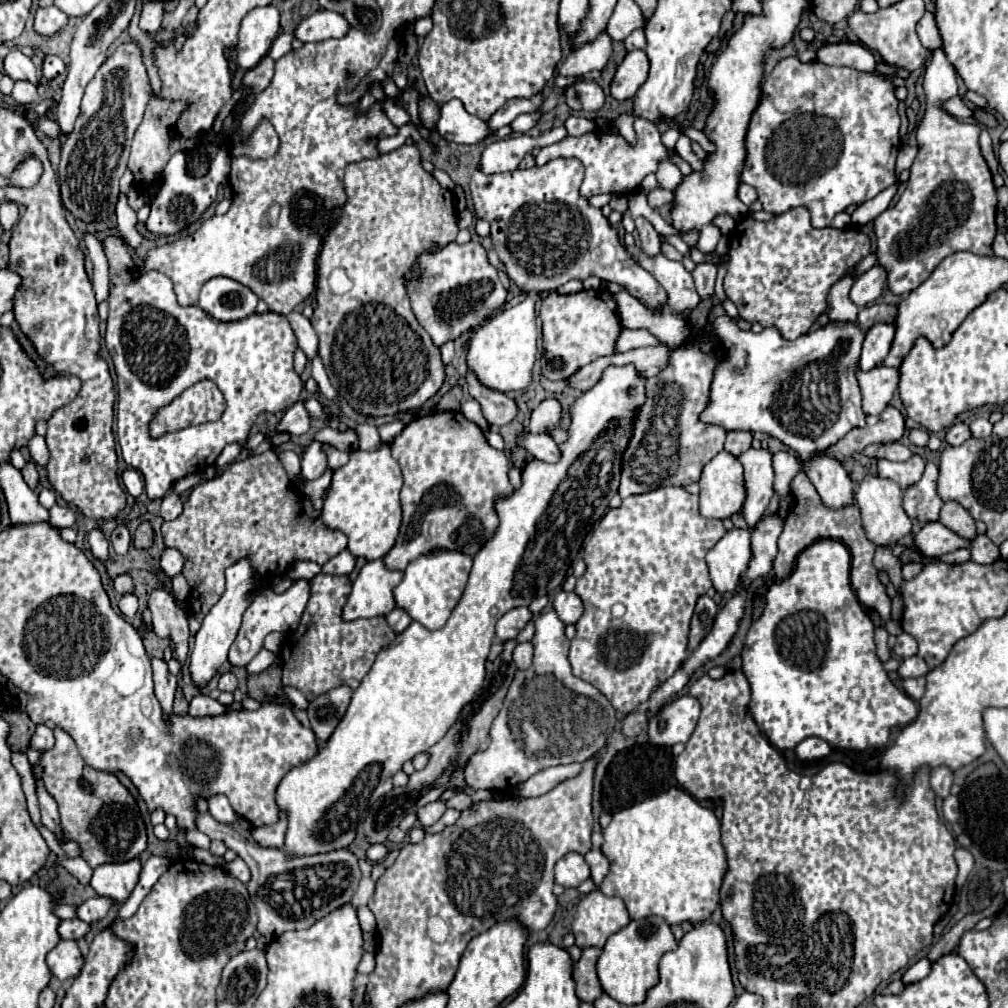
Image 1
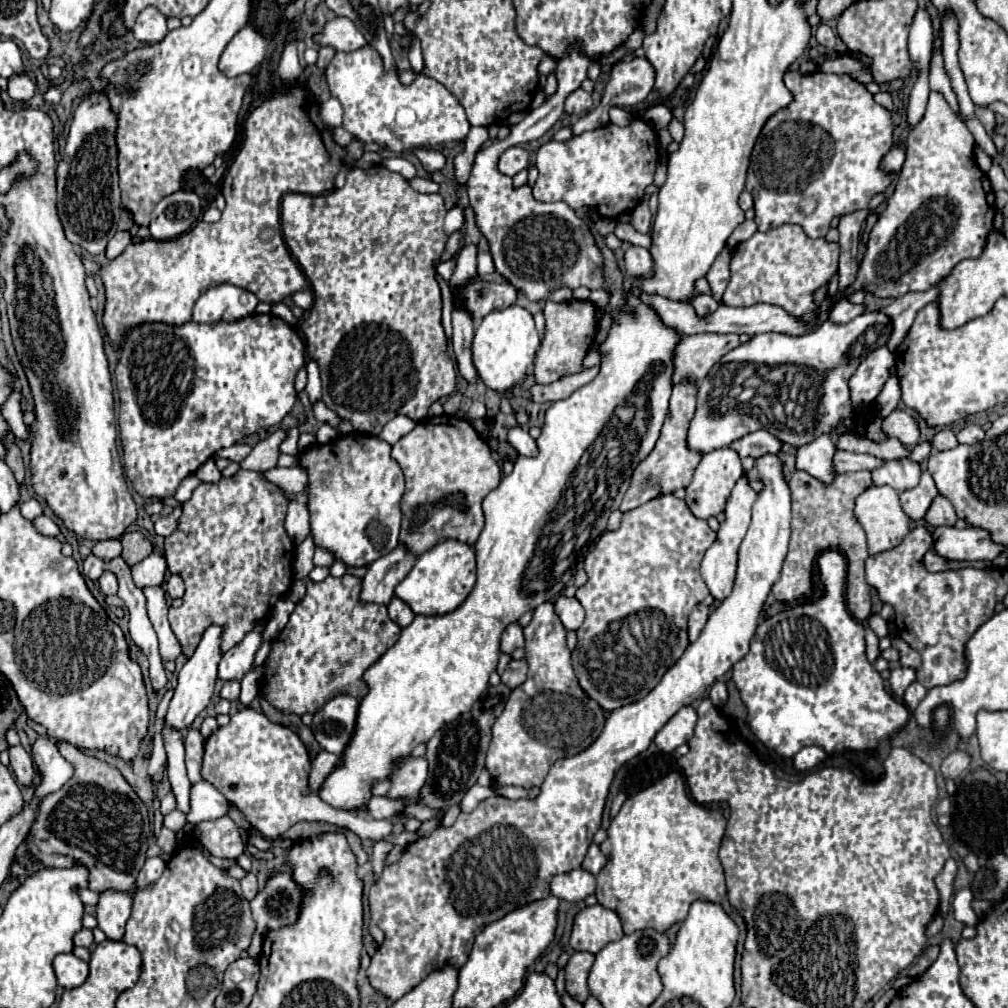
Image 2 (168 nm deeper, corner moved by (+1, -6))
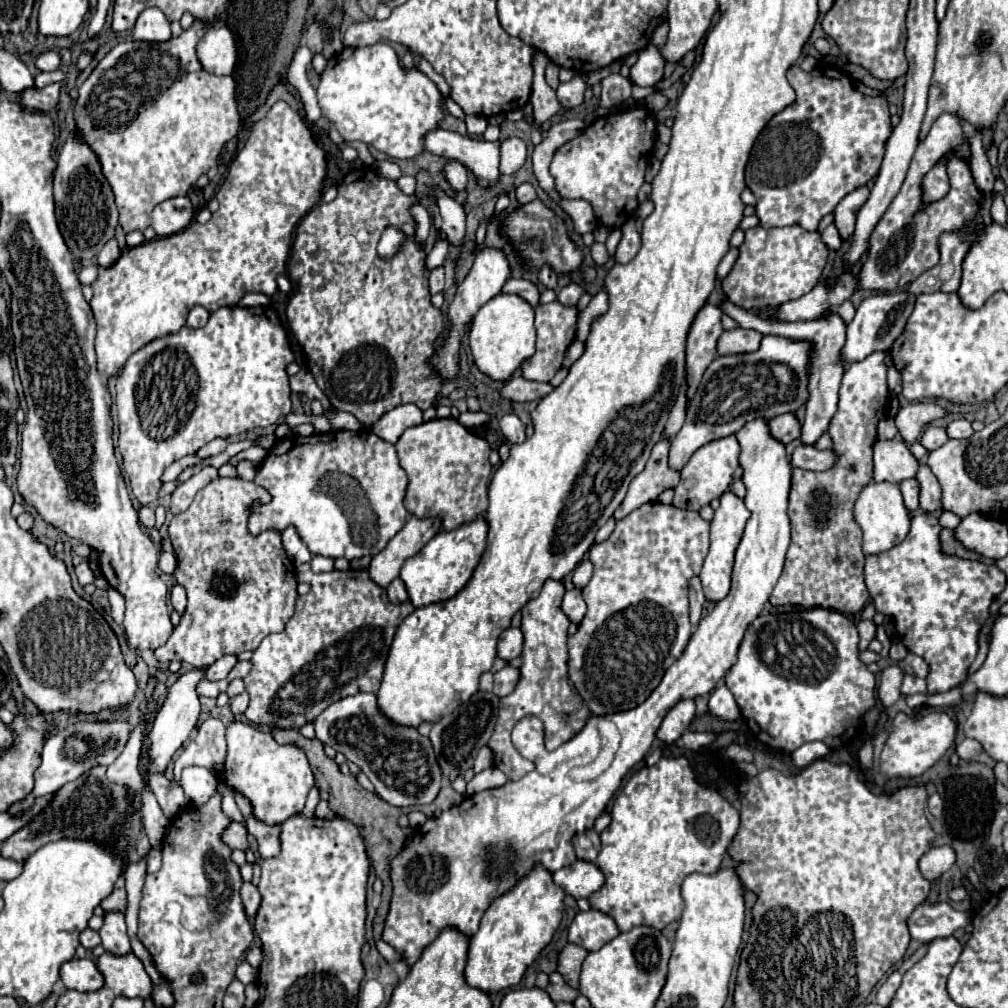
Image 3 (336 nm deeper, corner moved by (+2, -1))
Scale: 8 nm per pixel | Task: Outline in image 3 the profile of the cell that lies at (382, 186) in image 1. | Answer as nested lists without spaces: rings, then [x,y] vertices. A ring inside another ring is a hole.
[[[356,169],[356,171],[350,171],[342,185],[338,187],[338,197],[332,201],[332,203],[320,203],[316,207],[312,207],[306,217],[300,221],[298,229],[296,229],[296,239],[294,239],[294,245],[292,245],[292,253],[290,253],[290,259],[288,259],[288,277],[294,285],[294,291],[292,291],[292,297],[288,301],[288,307],[286,307],[286,317],[288,317],[288,325],[290,325],[290,331],[294,333],[296,341],[300,343],[302,351],[306,353],[306,359],[308,359],[308,369],[310,373],[314,375],[318,387],[324,391],[324,395],[330,399],[330,403],[334,405],[334,409],[338,411],[348,411],[352,415],[356,415],[356,419],[364,425],[364,427],[370,427],[374,425],[386,411],[398,407],[398,405],[404,405],[404,403],[414,403],[418,405],[422,411],[426,411],[428,407],[434,405],[434,399],[436,395],[440,393],[440,381],[436,381],[436,377],[432,377],[432,369],[428,369],[428,357],[432,355],[432,349],[436,347],[436,339],[444,333],[444,315],[440,313],[440,309],[432,307],[430,303],[430,293],[428,293],[428,273],[424,269],[424,259],[426,259],[426,253],[422,247],[418,247],[416,243],[416,221],[414,217],[410,215],[408,207],[412,203],[418,203],[418,197],[416,195],[404,195],[398,185],[390,179],[384,179],[384,177],[378,177],[372,169]],[[388,225],[396,225],[400,227],[404,233],[406,233],[406,241],[400,249],[400,253],[396,253],[396,257],[392,259],[380,259],[378,253],[376,253],[376,245],[378,245],[378,239],[382,235],[382,231],[388,227]]]

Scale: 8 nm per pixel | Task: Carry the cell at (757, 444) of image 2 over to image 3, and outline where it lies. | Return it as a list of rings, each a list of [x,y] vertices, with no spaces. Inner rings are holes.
[[[784,413],[780,417],[774,417],[770,421],[770,429],[772,429],[772,435],[782,443],[790,443],[800,437],[800,421],[794,413]]]

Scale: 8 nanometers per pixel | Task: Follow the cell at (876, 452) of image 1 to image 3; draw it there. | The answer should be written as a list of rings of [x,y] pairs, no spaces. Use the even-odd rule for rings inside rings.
[[[798,445],[792,453],[792,467],[800,467],[800,469],[810,469],[810,471],[824,471],[828,467],[832,467],[832,461],[836,461],[836,455],[826,449],[826,451],[818,451],[812,445]]]

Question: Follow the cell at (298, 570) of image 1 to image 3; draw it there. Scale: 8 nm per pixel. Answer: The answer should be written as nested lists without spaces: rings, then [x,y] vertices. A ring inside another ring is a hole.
[[[314,555],[314,557],[312,557],[312,561],[310,561],[310,565],[312,565],[312,571],[314,571],[314,573],[324,573],[324,571],[334,571],[334,559],[330,559],[330,557],[322,557],[322,555]]]

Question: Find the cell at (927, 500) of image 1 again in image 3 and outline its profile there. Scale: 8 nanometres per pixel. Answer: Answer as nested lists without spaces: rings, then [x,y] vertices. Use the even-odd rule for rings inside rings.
[[[906,479],[900,483],[900,491],[904,497],[904,505],[908,511],[916,511],[918,509],[918,495],[920,495],[920,487],[916,485],[916,479]]]

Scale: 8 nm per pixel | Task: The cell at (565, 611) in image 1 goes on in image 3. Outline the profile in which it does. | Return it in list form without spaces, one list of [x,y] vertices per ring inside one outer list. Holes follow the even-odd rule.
[[[580,589],[566,591],[564,601],[562,601],[562,611],[566,613],[566,617],[568,617],[572,623],[580,623],[580,621],[582,621],[582,617],[586,615],[586,603],[584,603],[584,599],[582,599]]]

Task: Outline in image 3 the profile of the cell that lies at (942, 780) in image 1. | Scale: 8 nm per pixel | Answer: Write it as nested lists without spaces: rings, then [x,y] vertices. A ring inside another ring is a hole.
[[[964,739],[958,747],[956,747],[956,753],[960,755],[960,759],[964,761],[972,761],[976,753],[982,753],[982,745],[976,741],[976,739]]]

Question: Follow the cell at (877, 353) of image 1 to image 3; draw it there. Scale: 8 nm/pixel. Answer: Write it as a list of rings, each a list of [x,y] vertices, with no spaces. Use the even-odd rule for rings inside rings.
[[[876,351],[848,365],[844,371],[838,411],[828,427],[836,463],[826,471],[792,471],[788,501],[792,539],[784,573],[770,595],[772,605],[800,605],[804,609],[824,607],[854,615],[864,609],[870,599],[864,583],[862,529],[854,521],[852,509],[860,491],[872,481],[872,447],[878,437],[876,427],[886,415],[890,397],[884,355],[884,351]]]

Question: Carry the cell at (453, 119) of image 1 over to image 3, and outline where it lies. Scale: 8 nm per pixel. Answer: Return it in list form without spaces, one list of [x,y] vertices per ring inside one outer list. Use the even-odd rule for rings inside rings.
[[[388,43],[360,49],[346,47],[334,55],[320,75],[316,97],[322,117],[338,129],[346,143],[364,141],[394,159],[422,153],[424,133],[438,127],[438,121],[444,117],[440,107],[444,97],[438,87],[422,71],[402,69],[398,55]]]

